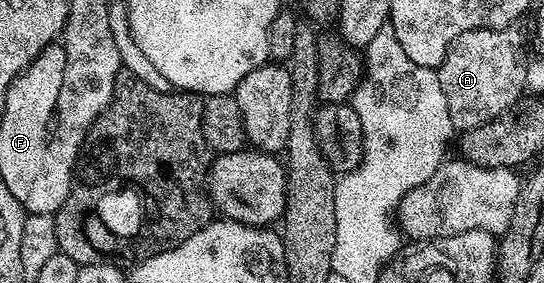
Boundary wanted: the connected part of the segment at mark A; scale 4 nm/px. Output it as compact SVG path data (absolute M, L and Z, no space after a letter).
M517 27L507 29L476 29L459 35L451 43L443 63L436 70L443 95L447 95L447 107L451 111L451 123L454 130L474 129L483 123L495 120L512 105L522 100L525 89L525 65L521 62L521 33Z

